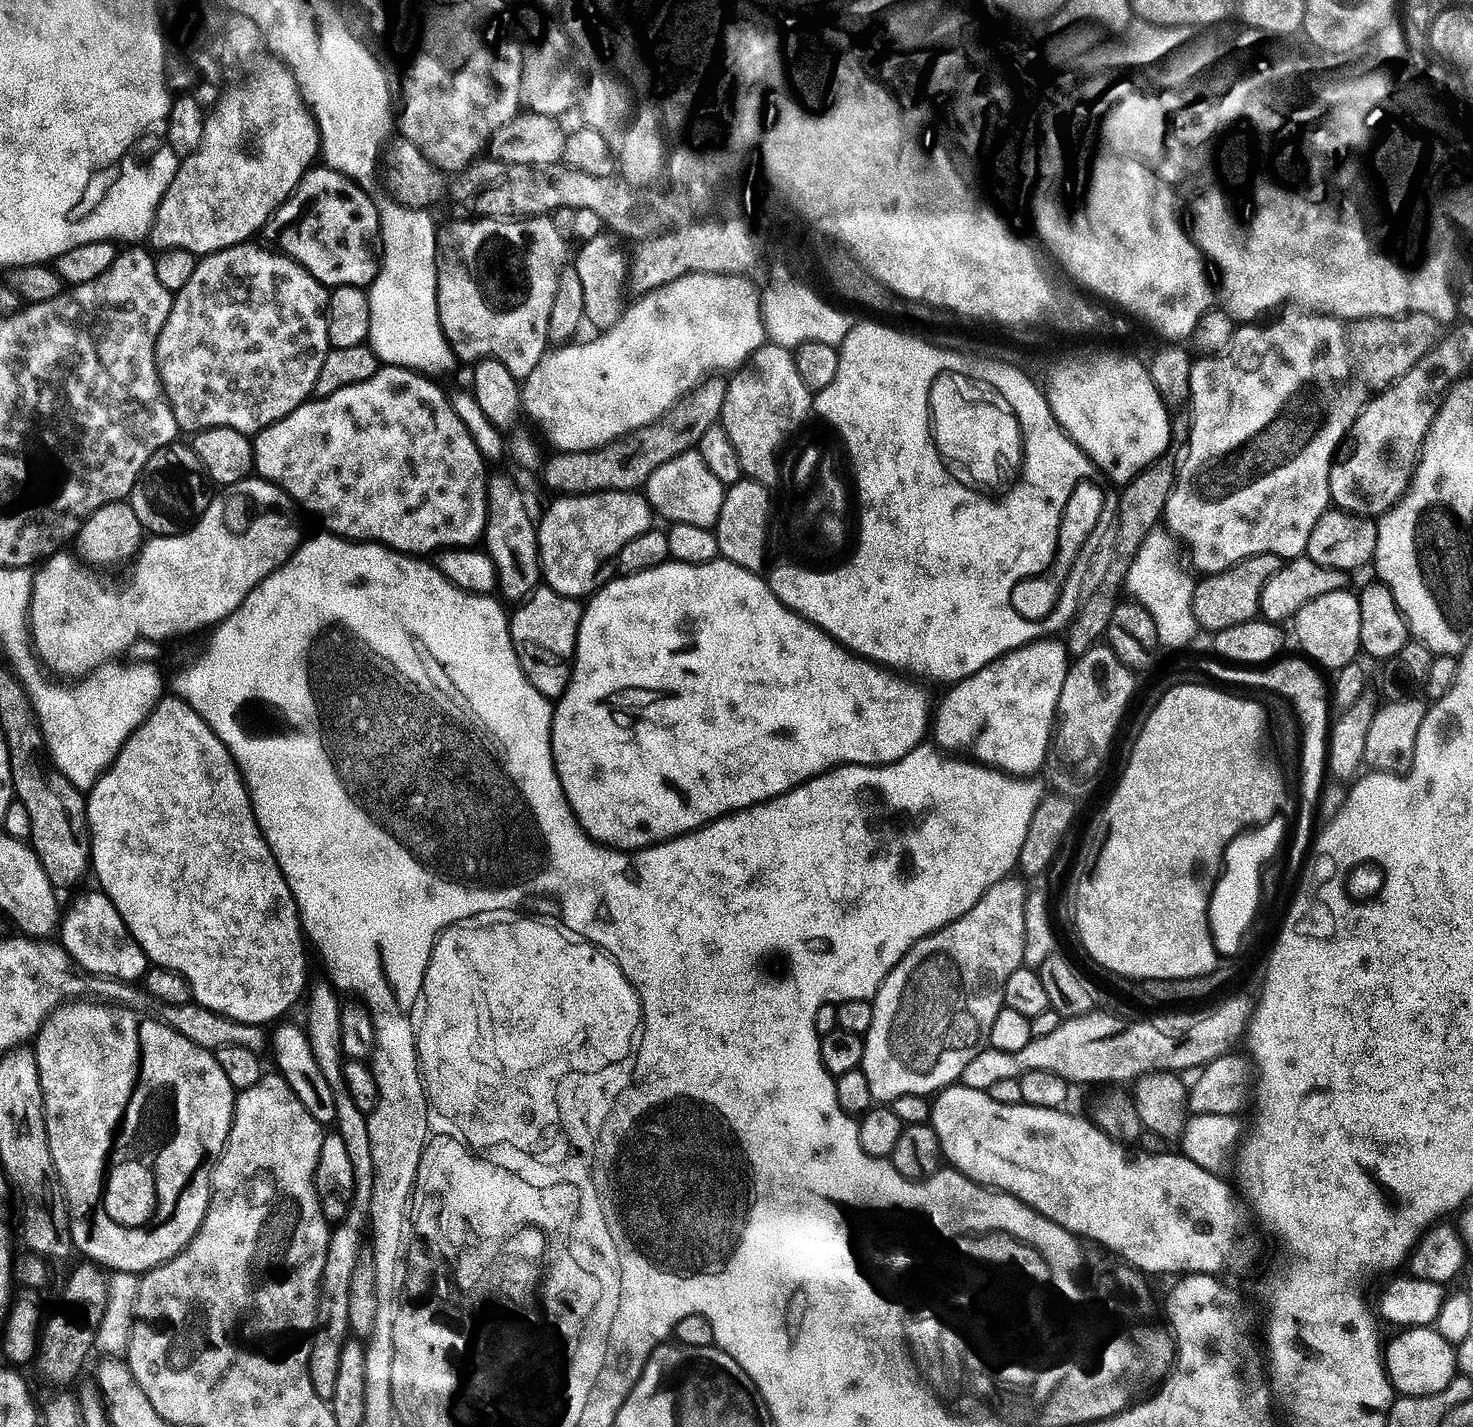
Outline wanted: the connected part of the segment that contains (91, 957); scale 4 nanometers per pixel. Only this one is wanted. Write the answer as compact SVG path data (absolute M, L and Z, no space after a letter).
M95 890L80 897L72 910L67 911L65 922L60 928L61 947L71 956L73 963L85 973L98 978L118 979L124 983L137 983L152 966L151 957L129 930L128 923L118 912L107 893Z

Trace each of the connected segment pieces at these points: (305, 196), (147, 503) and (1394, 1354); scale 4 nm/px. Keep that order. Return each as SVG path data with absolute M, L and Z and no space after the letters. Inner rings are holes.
M313 167L296 188L295 194L278 211L272 213L266 224L269 230L268 236L273 240L271 241L273 245L278 244L276 246L283 255L297 260L312 277L329 289L335 290L341 284L358 286L365 290L371 289L382 267L378 256L376 260L376 239L380 236L380 212L376 209L375 202L364 193L367 191L351 177L340 170L335 172L332 168L320 167ZM308 207L312 207L316 228L307 228L306 225L300 224L300 220L308 216Z
M177 442L158 449L154 458L150 458L150 462L144 467L144 473L131 494L130 503L132 509L136 511L136 517L147 531L149 528L156 536L178 536L182 532L187 532L197 520L207 514L208 507L214 499L212 491L214 491L212 478L208 475L208 468L201 462L195 447L188 445L187 448L183 442Z
M1415 1326L1404 1332L1386 1348L1386 1367L1392 1377L1393 1389L1401 1397L1430 1396L1445 1392L1457 1379L1457 1351L1448 1345L1443 1331L1432 1326Z

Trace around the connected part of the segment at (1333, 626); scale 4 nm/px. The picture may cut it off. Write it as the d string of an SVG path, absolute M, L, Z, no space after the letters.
M1329 590L1312 600L1295 616L1296 640L1309 661L1321 664L1319 667L1339 670L1353 663L1361 655L1363 606L1361 597L1355 592Z

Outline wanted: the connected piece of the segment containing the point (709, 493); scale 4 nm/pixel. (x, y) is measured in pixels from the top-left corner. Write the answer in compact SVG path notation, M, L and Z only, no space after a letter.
M693 450L674 458L674 462L666 462L653 473L648 482L646 495L650 504L666 506L670 512L677 512L677 517L704 527L715 527L720 523L720 511L724 505L726 486L714 478L710 466L706 466L699 451Z

